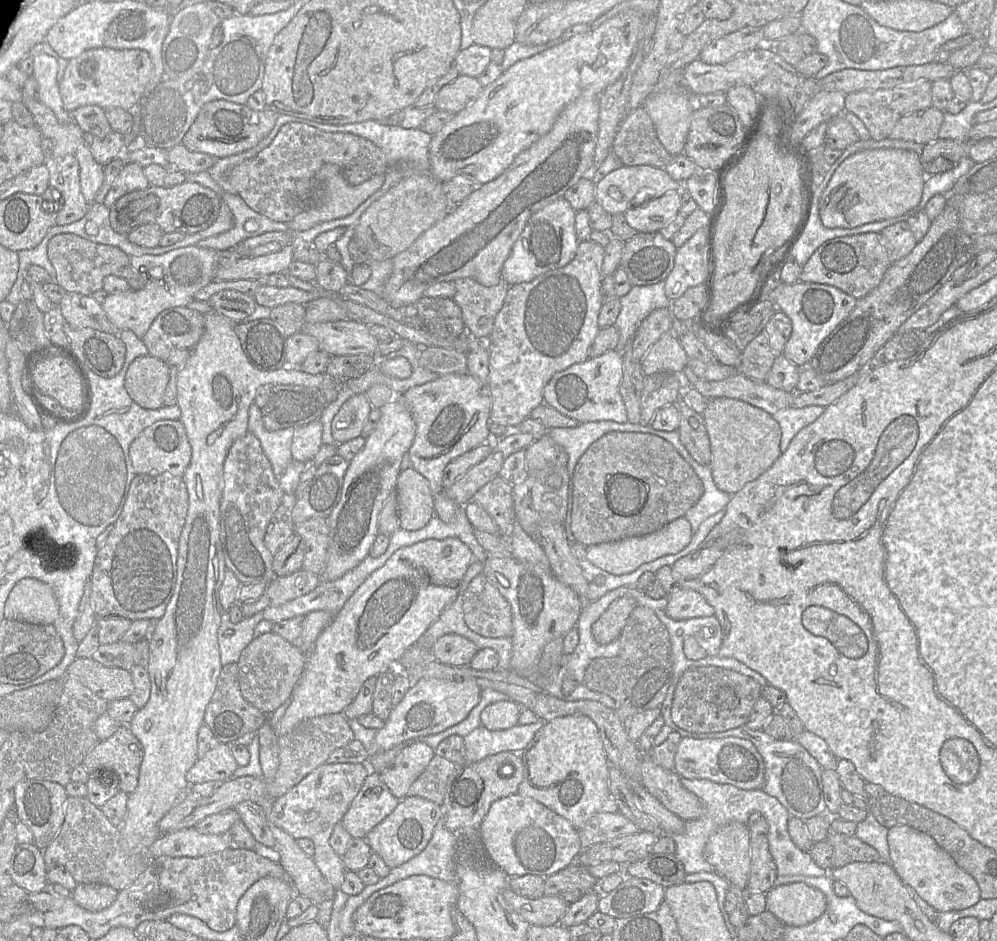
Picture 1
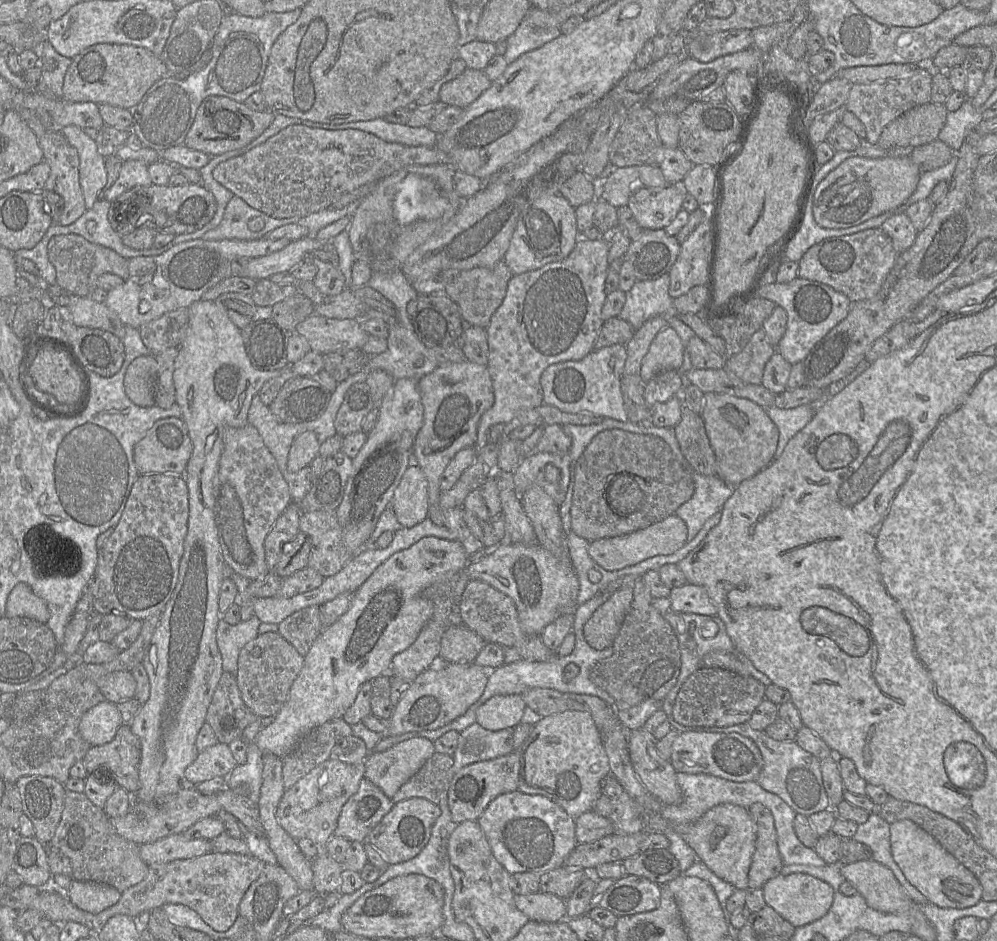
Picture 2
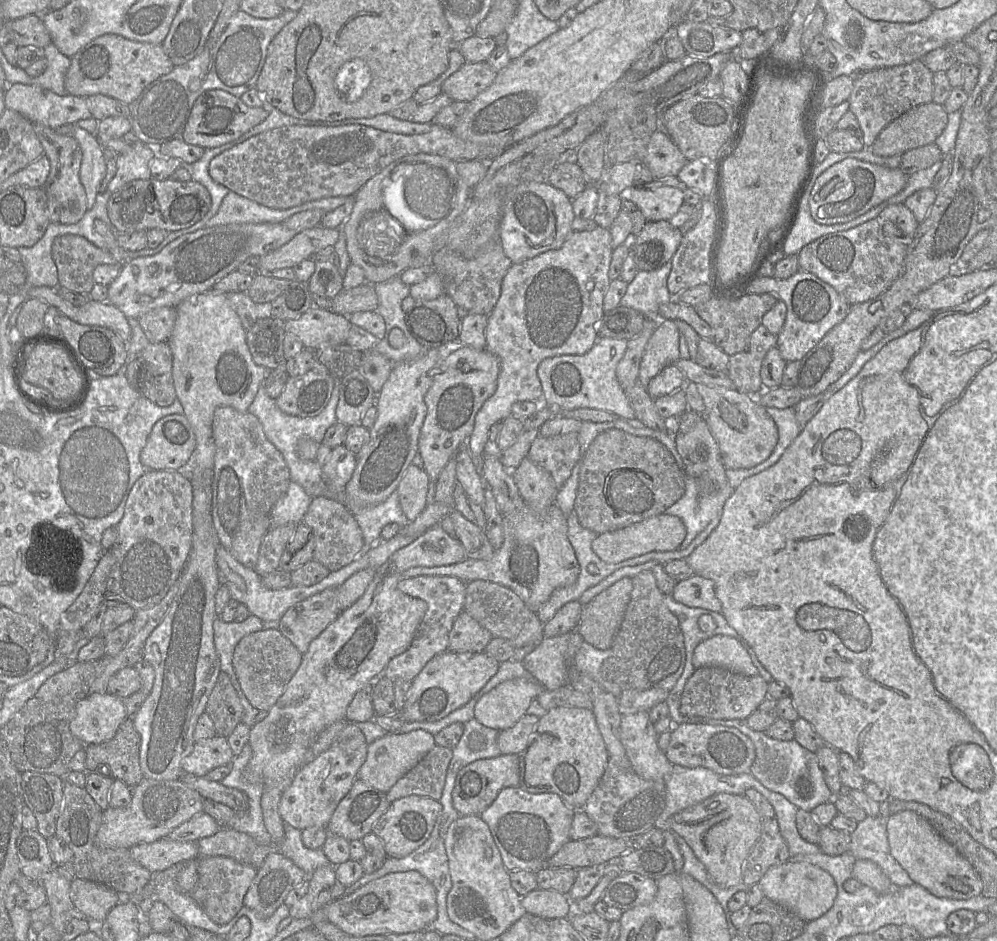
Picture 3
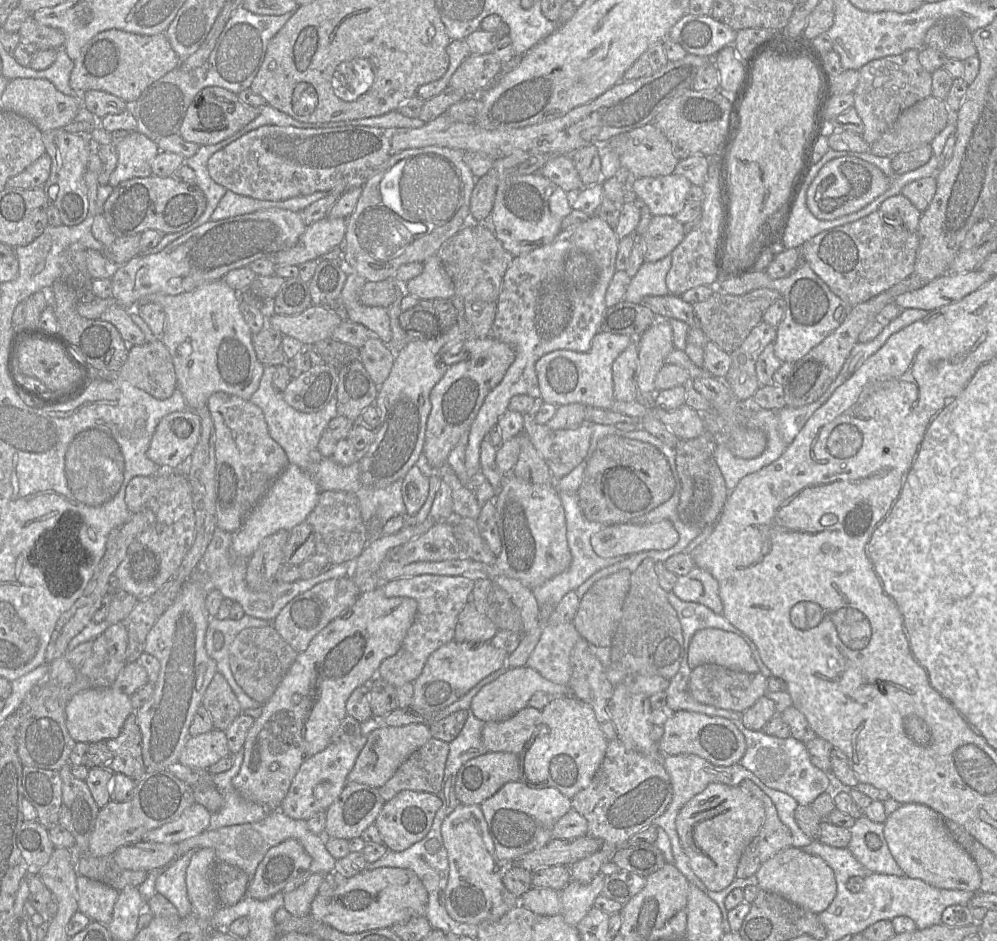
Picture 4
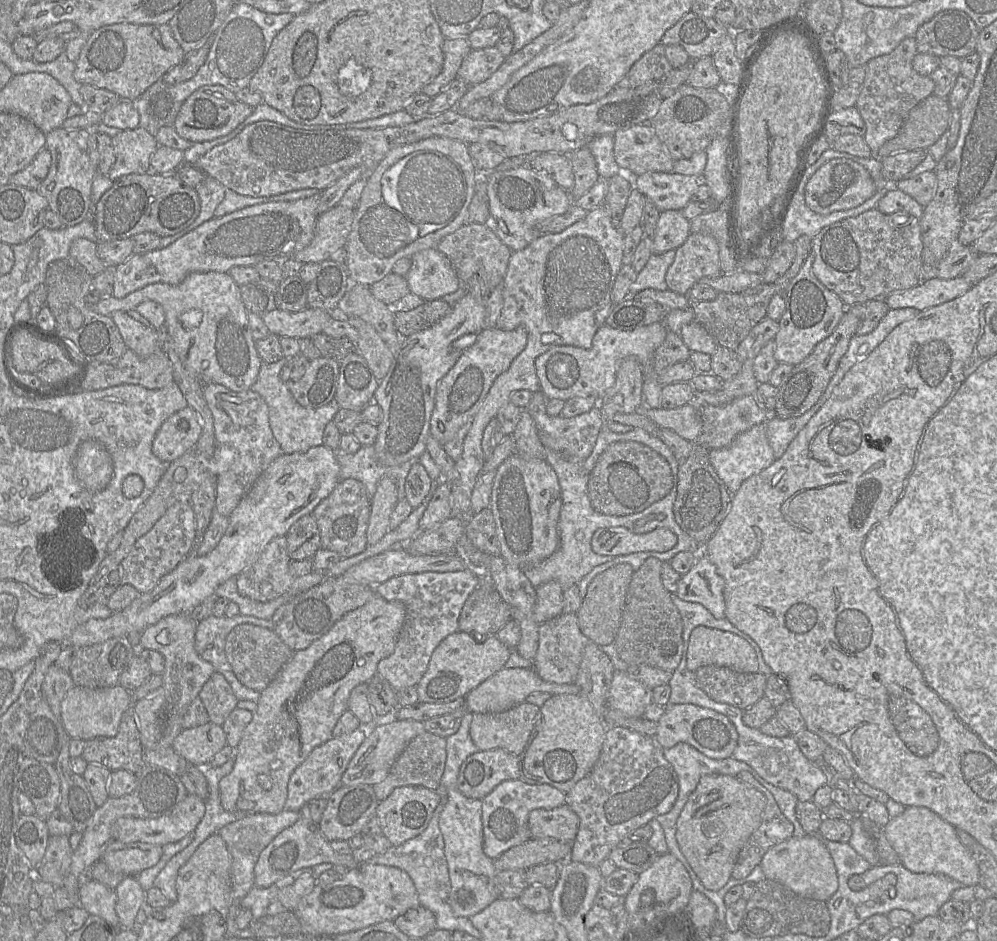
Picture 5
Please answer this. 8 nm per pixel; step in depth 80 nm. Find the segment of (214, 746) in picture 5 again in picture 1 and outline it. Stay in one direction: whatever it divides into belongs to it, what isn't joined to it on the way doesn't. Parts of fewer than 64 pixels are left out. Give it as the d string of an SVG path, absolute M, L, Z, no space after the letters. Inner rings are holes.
M220 743L195 762L187 771L186 780L190 785L208 781L225 782L233 776L238 766L230 746Z

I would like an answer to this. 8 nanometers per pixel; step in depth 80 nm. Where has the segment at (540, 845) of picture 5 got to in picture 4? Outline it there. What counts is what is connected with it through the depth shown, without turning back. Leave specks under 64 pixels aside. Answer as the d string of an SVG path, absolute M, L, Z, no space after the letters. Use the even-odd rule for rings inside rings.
M589 835L571 839L552 838L547 844L524 856L512 865L530 872L548 866L571 866L575 862L599 851L604 841Z

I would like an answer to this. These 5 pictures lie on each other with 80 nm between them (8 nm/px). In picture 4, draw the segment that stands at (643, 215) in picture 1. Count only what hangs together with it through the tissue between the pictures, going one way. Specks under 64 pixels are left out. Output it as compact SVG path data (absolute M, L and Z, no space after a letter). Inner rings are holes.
M676 174L636 178L628 197L644 201L653 216L675 216L683 209L691 186L686 177Z

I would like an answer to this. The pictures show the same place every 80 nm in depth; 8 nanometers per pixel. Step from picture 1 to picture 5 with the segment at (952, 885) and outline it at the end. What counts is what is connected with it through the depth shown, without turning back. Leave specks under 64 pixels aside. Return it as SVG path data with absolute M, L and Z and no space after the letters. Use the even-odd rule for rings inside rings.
M906 806L898 816L883 826L884 835L896 851L899 862L909 871L942 874L964 886L979 883L979 867L970 851L960 841L956 829L927 807Z

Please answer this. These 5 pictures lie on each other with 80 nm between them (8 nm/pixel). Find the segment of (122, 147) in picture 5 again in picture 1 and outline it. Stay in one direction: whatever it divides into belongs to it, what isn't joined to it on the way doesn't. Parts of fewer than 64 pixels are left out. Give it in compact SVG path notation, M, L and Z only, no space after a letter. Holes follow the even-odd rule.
M126 162L105 196L103 204L110 208L125 194L145 190L149 185L149 181L144 174L144 167L137 163Z

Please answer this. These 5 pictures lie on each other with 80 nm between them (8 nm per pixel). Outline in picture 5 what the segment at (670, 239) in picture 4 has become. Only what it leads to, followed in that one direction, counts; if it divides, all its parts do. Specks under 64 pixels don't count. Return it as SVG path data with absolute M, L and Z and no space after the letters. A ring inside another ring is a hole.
M682 210L661 212L652 238L652 254L663 254L681 246L690 234L690 221Z

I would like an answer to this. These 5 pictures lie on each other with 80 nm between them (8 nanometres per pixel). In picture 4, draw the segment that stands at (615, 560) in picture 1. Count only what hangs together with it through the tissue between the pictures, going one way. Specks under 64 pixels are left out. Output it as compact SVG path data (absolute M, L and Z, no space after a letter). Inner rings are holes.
M669 520L650 524L624 523L606 526L591 537L594 552L602 558L629 556L647 550L668 550L679 541Z

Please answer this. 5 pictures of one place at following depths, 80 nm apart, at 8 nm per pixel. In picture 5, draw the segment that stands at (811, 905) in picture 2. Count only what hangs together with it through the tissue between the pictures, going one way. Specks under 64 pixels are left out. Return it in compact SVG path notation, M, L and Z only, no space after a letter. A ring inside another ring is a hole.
M818 834L792 836L772 846L760 862L764 877L783 884L799 896L827 902L838 889L834 861Z

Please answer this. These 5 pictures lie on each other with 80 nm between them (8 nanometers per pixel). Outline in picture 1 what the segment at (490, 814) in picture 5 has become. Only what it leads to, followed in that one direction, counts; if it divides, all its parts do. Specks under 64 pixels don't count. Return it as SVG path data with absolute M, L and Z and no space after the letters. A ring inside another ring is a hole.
M519 793L494 801L479 825L479 832L490 859L509 877L526 874L548 877L575 862L583 850L577 829L567 819L533 798Z

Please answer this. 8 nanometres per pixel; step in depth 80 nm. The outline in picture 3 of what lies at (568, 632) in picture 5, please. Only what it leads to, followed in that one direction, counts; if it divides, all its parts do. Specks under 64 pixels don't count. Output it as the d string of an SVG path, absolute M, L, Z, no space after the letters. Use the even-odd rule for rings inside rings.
M570 633L544 637L522 660L523 666L545 689L553 690L570 684L566 652Z

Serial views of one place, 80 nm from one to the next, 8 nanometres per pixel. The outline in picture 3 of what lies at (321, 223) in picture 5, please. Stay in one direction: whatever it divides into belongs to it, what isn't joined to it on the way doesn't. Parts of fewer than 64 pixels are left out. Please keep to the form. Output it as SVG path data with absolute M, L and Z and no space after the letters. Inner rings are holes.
M317 225L297 233L288 243L259 259L259 273L269 274L277 269L292 268L316 252L333 247L340 235L339 228Z

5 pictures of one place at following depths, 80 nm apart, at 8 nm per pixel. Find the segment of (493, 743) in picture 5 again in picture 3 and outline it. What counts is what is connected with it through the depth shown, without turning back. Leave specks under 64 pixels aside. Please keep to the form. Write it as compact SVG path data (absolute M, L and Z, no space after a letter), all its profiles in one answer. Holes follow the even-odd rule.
M524 714L512 727L499 731L497 744L501 754L517 754L525 748L539 717Z

